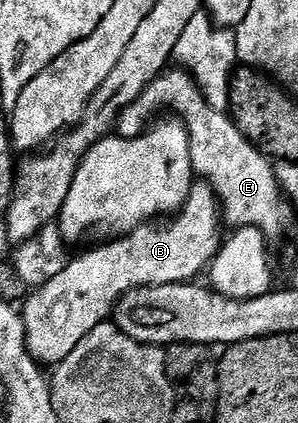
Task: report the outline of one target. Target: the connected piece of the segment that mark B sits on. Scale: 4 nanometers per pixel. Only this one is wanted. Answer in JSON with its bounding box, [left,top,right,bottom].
[21,184,221,368]

